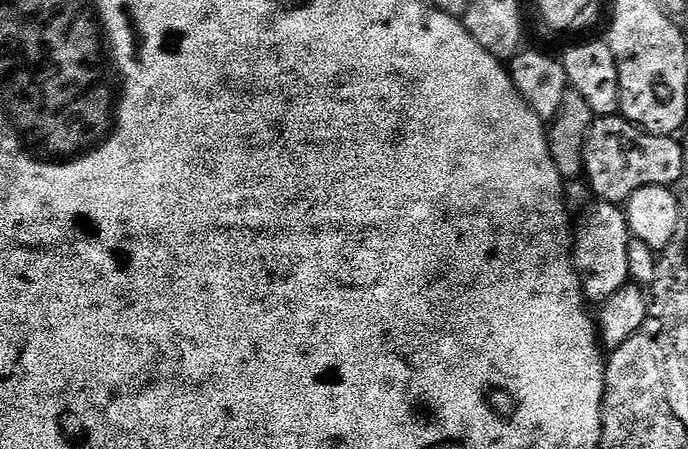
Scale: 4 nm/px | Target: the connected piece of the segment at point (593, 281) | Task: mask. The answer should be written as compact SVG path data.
M592 202L592 205L580 216L580 225L574 228L574 243L572 245L572 261L576 263L576 273L580 275L580 281L584 287L584 295L589 301L603 302L610 298L622 286L629 283L630 277L630 242L634 239L628 231L628 218L625 209L619 204L607 202Z

